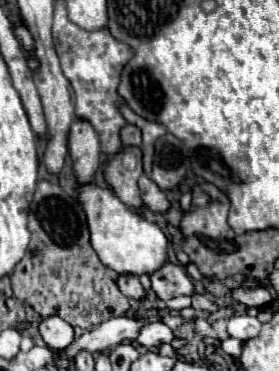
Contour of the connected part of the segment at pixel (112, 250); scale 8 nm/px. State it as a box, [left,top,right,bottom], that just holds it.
[78,182,168,274]

